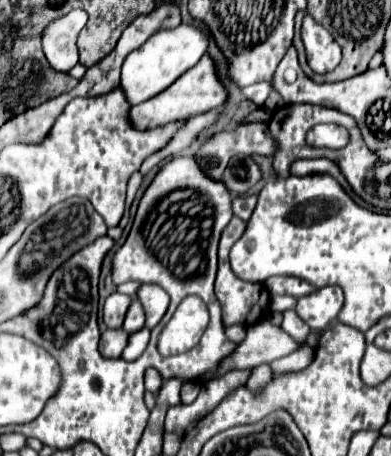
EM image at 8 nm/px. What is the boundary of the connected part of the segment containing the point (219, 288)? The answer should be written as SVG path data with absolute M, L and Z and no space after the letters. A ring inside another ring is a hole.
M233 216L231 222L227 224L227 228L221 234L221 242L219 242L219 270L217 270L217 280L215 280L215 294L217 300L221 304L221 320L223 326L233 326L233 324L241 324L245 328L261 322L265 316L271 316L271 298L269 298L269 290L263 284L255 284L255 282L243 282L241 278L237 278L229 266L229 250L231 246L243 236L245 232L245 222L239 216Z

